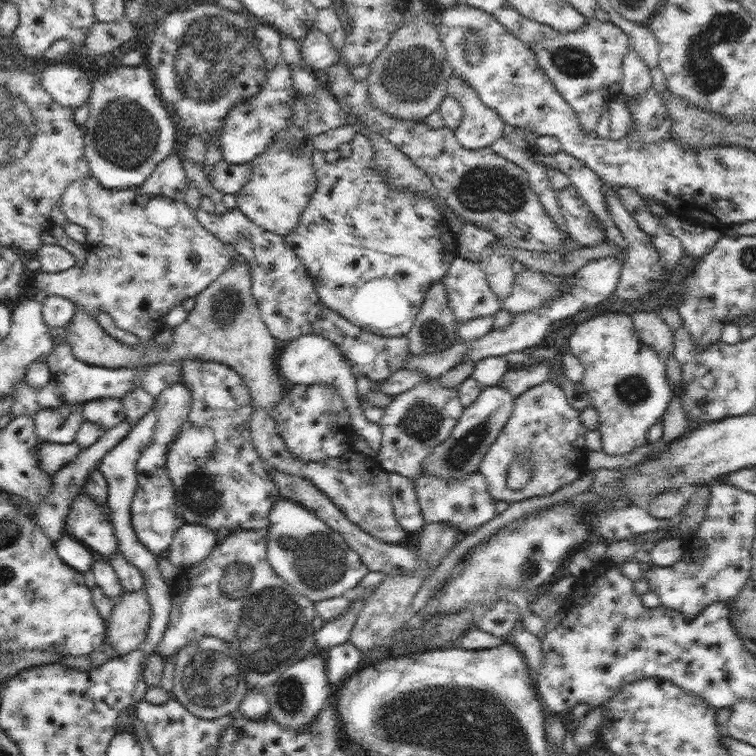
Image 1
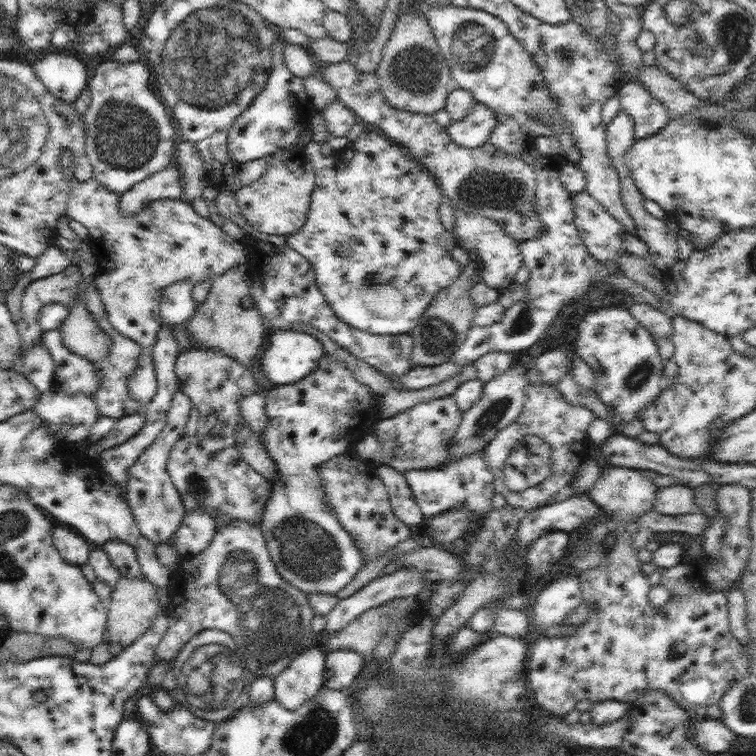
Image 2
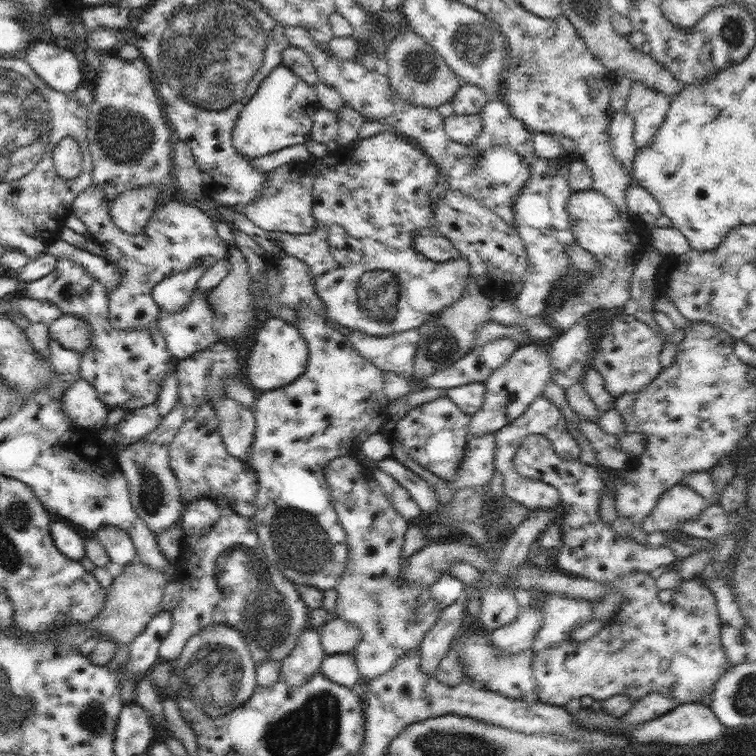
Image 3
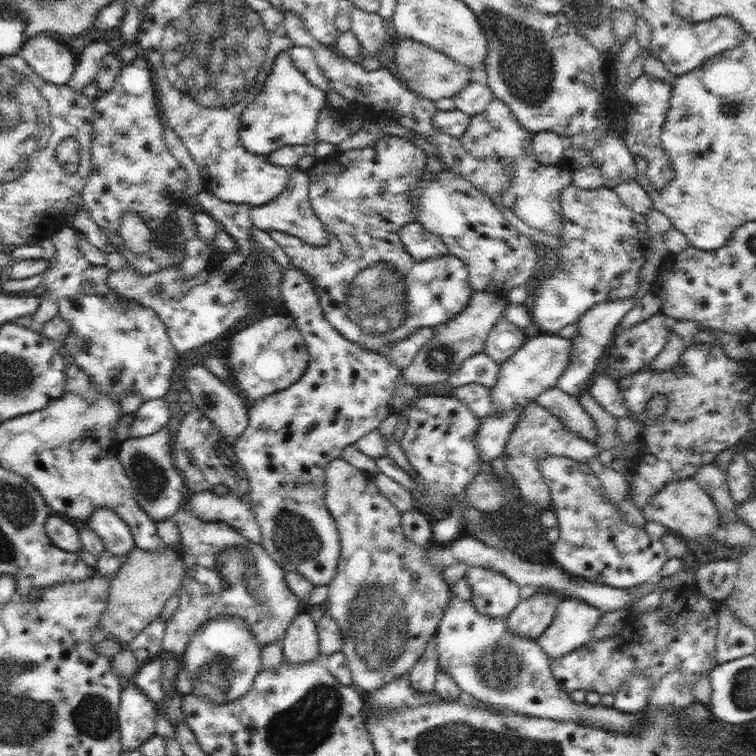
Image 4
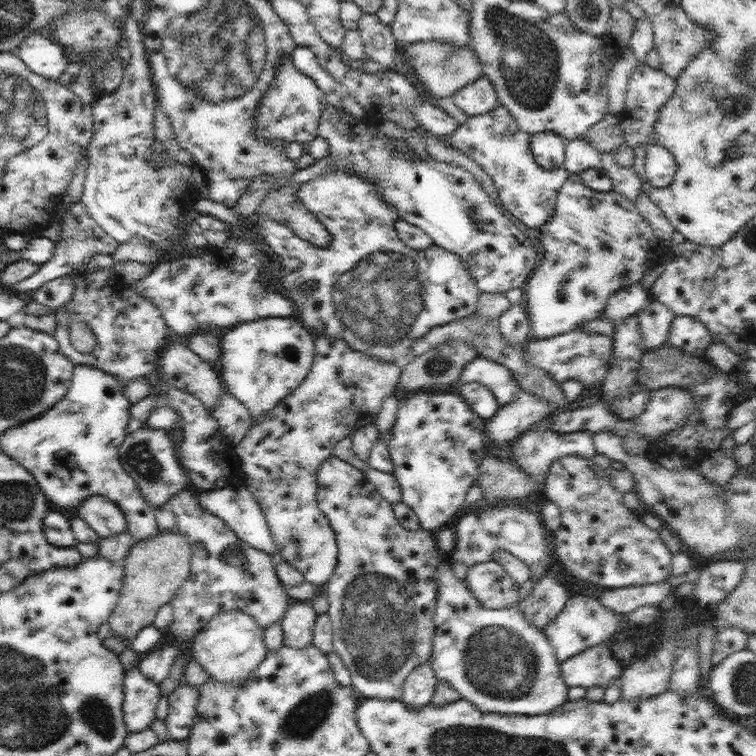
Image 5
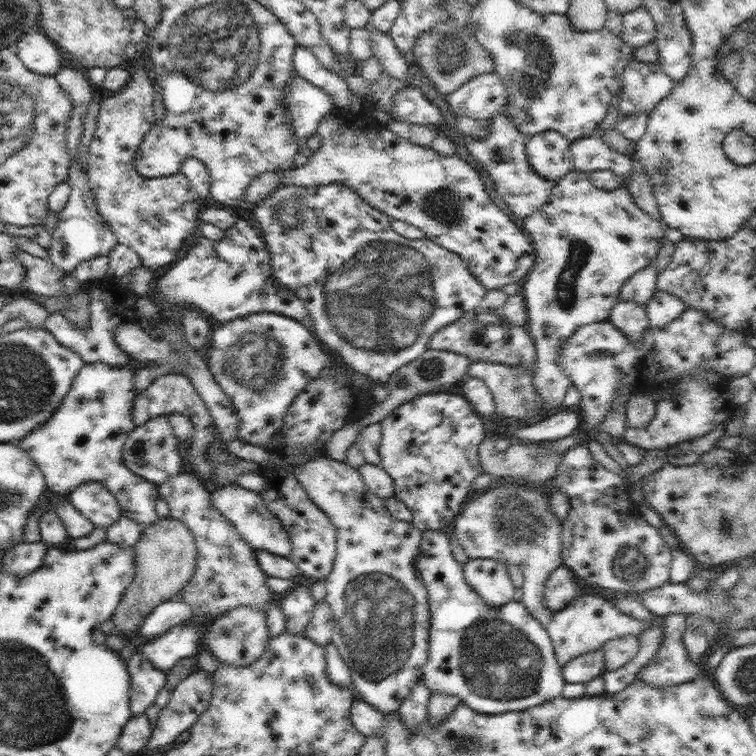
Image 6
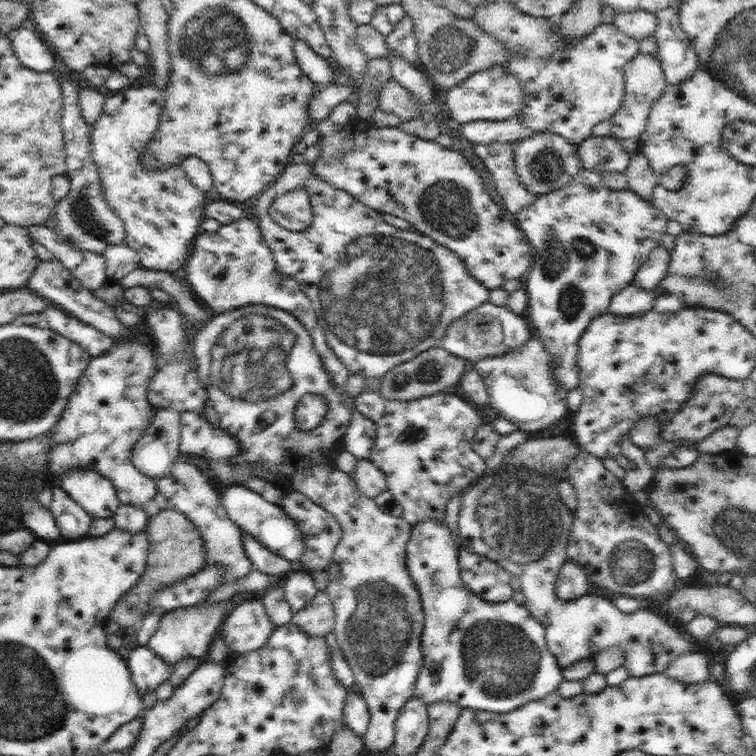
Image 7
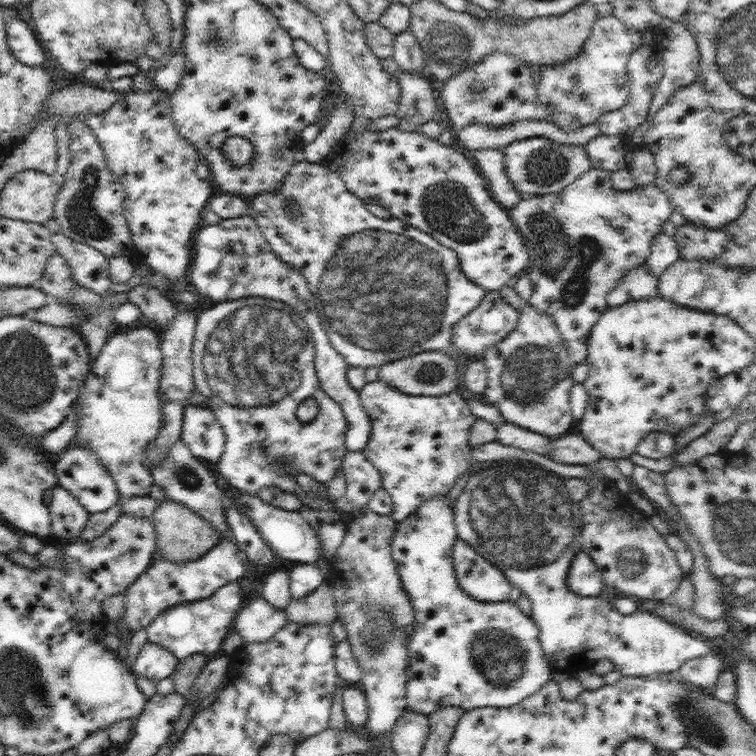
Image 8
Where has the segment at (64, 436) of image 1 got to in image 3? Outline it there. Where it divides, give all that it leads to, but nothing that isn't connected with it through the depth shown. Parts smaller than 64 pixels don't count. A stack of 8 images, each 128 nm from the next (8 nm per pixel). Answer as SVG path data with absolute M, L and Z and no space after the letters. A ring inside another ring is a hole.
M78 378L70 388L66 389L61 407L73 423L93 433L103 427L110 412L98 398L97 390L82 378Z

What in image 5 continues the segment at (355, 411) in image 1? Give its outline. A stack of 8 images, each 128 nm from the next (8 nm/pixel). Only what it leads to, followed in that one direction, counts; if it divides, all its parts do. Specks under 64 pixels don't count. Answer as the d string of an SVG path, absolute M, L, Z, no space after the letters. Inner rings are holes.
M276 316L244 322L230 330L221 343L217 370L225 390L248 407L253 425L300 386L316 356L313 333L303 325L303 321Z

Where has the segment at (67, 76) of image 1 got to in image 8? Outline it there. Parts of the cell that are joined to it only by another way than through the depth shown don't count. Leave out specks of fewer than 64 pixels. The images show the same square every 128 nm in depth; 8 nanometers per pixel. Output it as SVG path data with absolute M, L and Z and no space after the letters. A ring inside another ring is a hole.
M8 13L6 18L6 44L11 48L12 54L15 58L23 64L27 66L42 66L44 63L44 51L45 48L39 43L39 38L37 34L33 30L30 24L26 24L26 22L20 20L13 13Z

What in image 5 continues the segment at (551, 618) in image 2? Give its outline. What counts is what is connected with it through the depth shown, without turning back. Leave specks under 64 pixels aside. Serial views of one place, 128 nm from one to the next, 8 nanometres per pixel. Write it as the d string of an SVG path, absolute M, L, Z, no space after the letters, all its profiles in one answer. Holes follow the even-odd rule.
M576 595L565 604L565 611L550 621L543 631L561 663L580 654L586 648L607 643L616 634L616 629L621 626L621 617L623 616L606 609L596 598Z

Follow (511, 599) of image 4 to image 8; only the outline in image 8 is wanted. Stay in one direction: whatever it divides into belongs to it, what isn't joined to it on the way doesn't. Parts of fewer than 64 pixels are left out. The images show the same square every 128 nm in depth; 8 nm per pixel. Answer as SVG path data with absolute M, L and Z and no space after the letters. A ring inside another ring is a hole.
M460 538L452 547L452 560L458 584L467 595L482 602L509 600L512 586L504 570L478 555Z

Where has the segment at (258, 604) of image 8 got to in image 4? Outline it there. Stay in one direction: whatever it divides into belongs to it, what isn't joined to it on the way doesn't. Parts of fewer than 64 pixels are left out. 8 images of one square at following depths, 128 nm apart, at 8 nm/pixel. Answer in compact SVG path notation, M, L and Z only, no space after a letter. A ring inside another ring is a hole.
M220 615L204 623L191 636L181 656L181 666L192 680L192 693L209 696L216 704L232 702L244 696L261 671L261 649L250 625L238 616Z

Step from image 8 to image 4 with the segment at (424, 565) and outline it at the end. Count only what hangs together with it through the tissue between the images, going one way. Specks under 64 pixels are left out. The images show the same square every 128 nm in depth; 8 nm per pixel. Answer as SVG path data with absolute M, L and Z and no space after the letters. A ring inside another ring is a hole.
M451 593L446 613L438 625L437 651L439 670L448 672L460 687L462 695L474 697L487 705L506 706L508 710L532 717L554 720L573 720L608 732L639 732L643 728L642 711L624 712L608 708L601 702L591 707L576 704L558 684L551 669L551 658L534 638L516 636L507 628L506 619L484 615L474 607L472 600L458 599Z

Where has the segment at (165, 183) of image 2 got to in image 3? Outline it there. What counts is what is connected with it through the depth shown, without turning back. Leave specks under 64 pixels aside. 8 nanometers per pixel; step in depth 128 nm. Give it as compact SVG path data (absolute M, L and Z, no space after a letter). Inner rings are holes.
M158 185L122 192L111 202L111 219L122 231L137 235L151 220L159 194L161 188Z

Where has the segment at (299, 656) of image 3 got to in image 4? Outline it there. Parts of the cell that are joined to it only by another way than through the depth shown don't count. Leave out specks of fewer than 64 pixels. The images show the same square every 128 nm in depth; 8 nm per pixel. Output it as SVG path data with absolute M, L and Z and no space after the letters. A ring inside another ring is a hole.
M300 612L282 640L283 655L290 664L321 658L316 622L311 614Z

